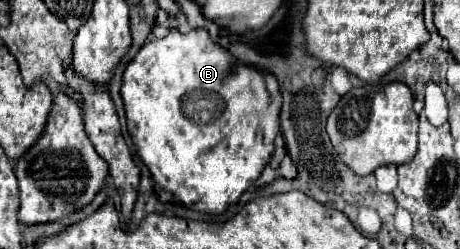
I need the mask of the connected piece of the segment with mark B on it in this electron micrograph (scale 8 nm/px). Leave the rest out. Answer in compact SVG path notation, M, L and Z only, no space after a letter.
M198 27L188 33L168 29L166 37L148 39L126 65L120 93L126 105L128 133L140 159L146 163L154 181L174 193L186 207L204 213L224 213L258 179L270 161L274 137L280 131L278 113L282 95L278 83L270 75L268 85L262 71L232 57L230 51L212 41L206 29Z

